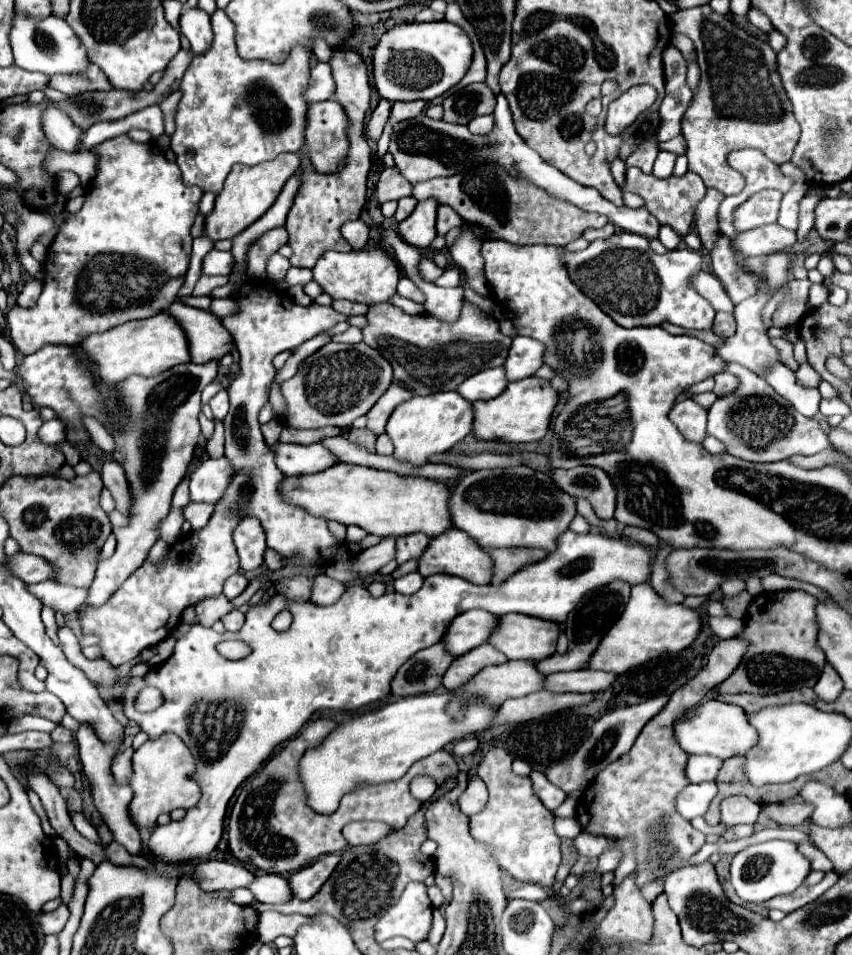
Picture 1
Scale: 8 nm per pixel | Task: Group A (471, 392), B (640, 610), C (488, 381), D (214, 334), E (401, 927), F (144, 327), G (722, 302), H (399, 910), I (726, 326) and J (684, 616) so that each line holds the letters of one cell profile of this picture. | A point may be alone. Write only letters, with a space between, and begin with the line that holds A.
A C
B J
D
E H
F
G
I

